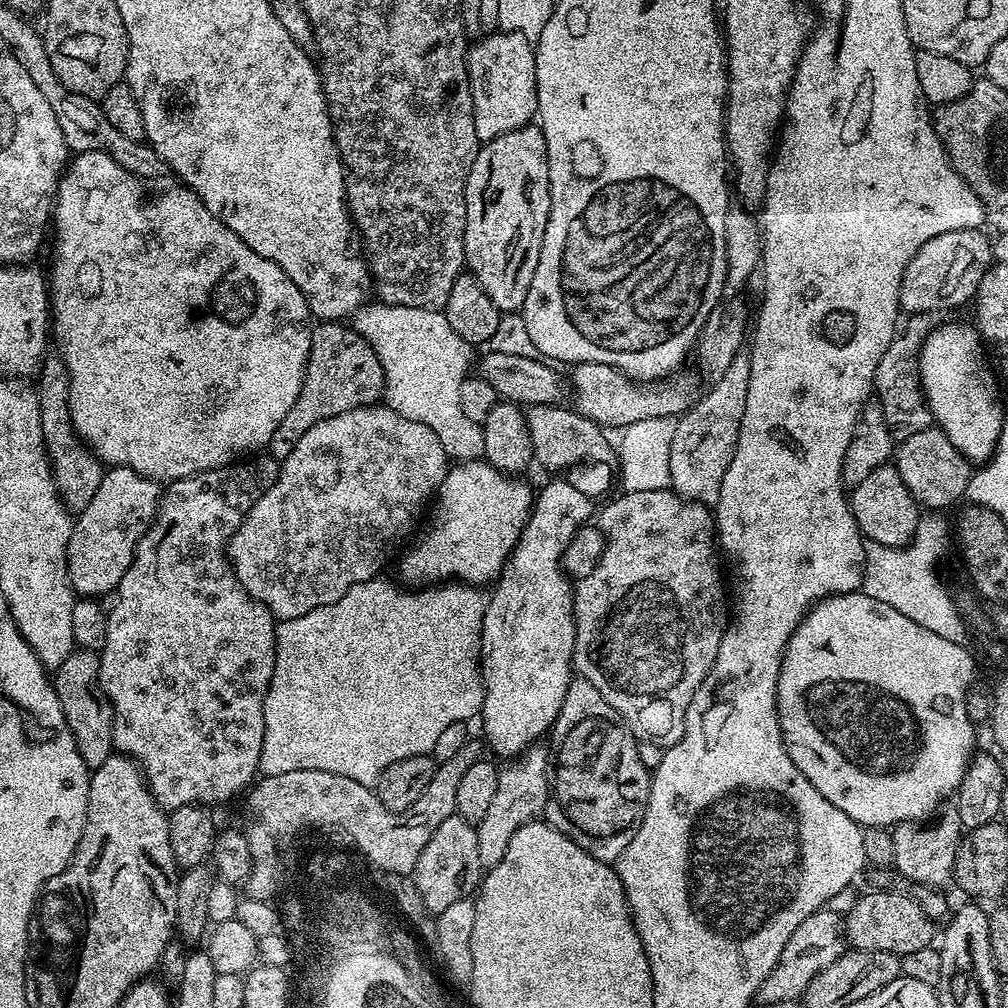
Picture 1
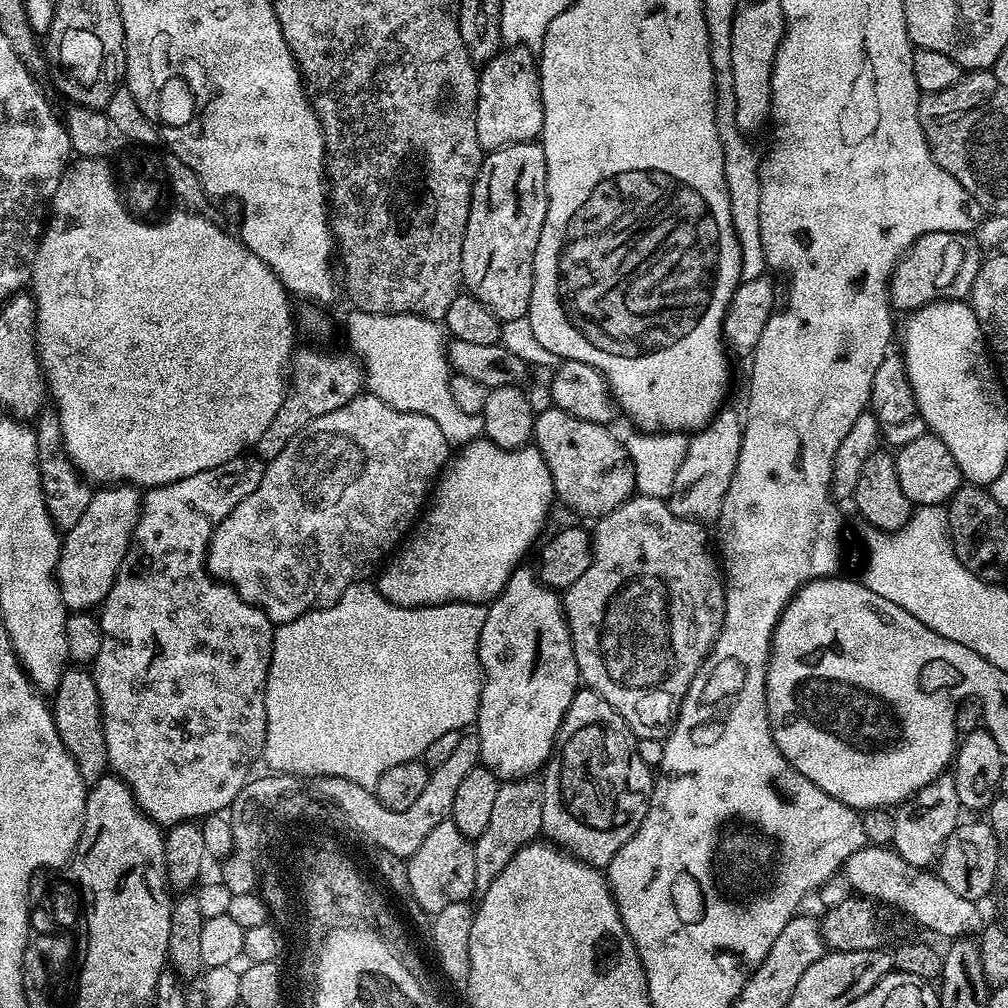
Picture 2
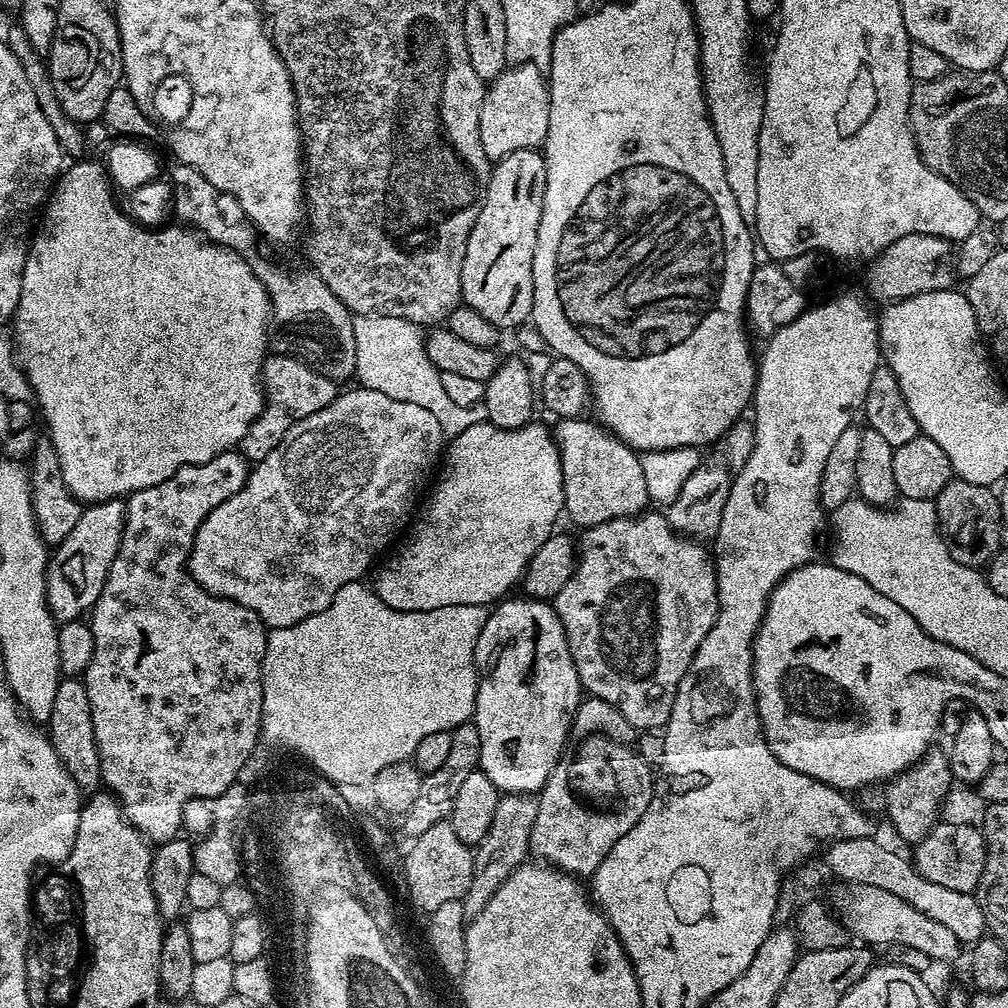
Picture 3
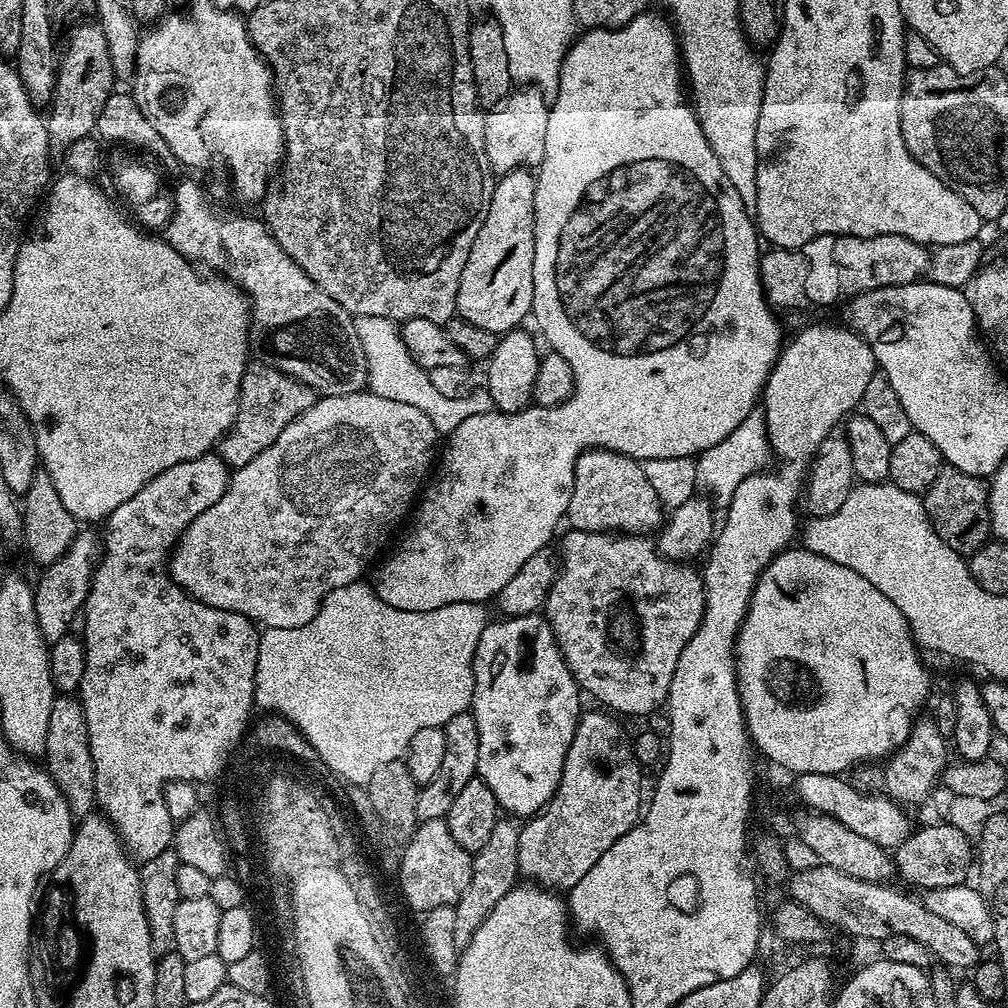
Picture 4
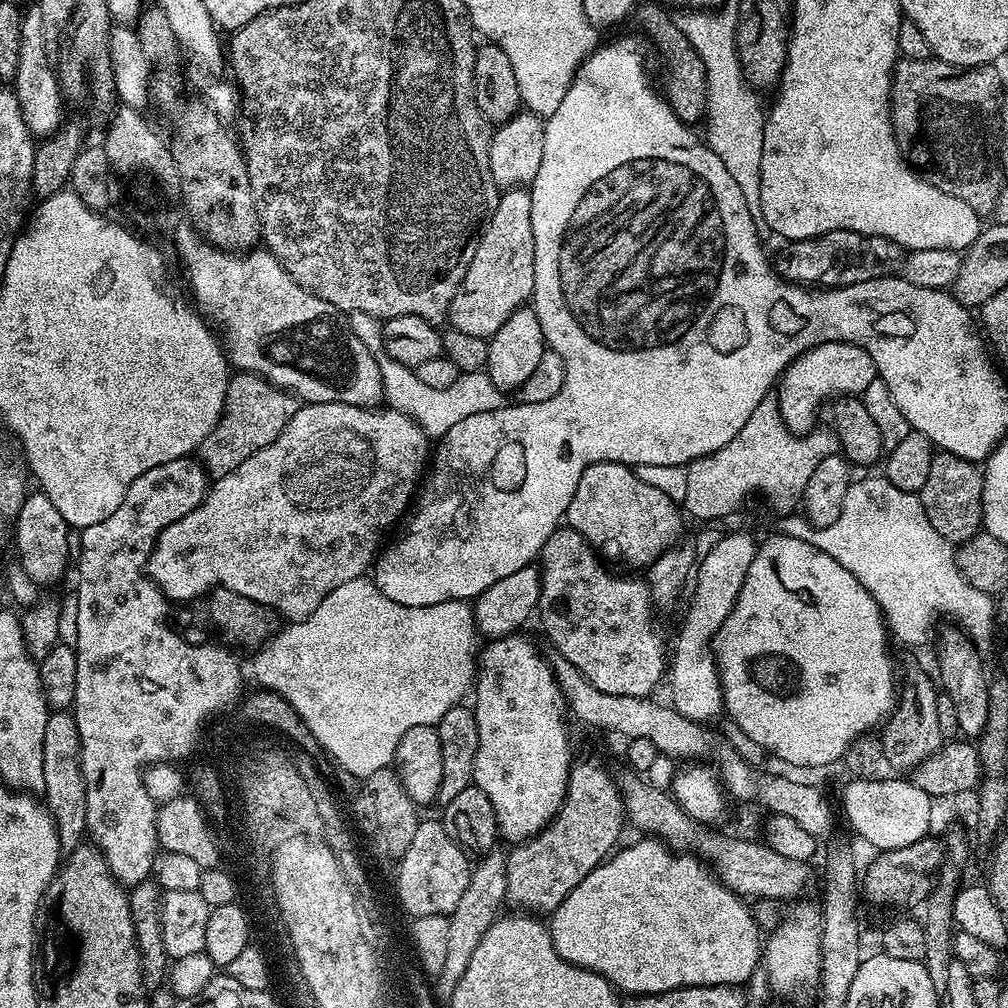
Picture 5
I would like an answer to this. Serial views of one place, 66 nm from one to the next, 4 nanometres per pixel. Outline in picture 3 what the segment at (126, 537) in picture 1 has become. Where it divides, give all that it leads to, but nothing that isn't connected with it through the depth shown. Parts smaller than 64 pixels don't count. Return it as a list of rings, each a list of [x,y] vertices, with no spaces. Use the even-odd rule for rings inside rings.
[[[123,499],[87,505],[81,511],[74,530],[70,530],[70,534],[66,534],[66,538],[55,545],[48,561],[48,571],[44,573],[44,581],[48,609],[60,624],[81,619],[98,602],[102,586],[106,586],[106,574],[110,574],[110,566],[118,554],[124,533],[125,511]]]

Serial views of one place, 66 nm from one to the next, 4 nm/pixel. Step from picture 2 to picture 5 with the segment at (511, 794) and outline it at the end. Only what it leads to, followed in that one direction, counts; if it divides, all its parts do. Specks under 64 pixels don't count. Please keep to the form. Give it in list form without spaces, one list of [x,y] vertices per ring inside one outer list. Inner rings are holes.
[[[493,850],[483,857],[477,863],[480,865],[472,868],[466,894],[462,894],[458,906],[454,906],[454,910],[448,916],[450,935],[446,946],[446,963],[442,965],[442,970],[435,977],[436,984],[434,983],[435,991],[440,991],[444,998],[451,997],[462,974],[466,974],[466,966],[470,966],[470,957],[474,954],[474,949],[478,947],[478,942],[482,942],[482,934],[486,934],[486,930],[490,930],[490,926],[501,915],[500,903],[503,905],[506,900],[505,859],[505,853],[500,853],[500,850]]]

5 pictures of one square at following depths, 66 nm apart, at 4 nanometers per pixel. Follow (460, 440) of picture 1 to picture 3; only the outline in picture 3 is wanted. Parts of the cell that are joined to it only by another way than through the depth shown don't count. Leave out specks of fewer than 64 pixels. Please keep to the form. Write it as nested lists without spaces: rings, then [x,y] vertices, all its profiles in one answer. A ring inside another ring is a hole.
[[[355,315],[352,329],[355,338],[356,378],[363,387],[378,390],[378,394],[386,394],[386,398],[394,398],[398,402],[414,402],[414,406],[430,410],[430,414],[438,418],[438,426],[442,426],[448,438],[462,434],[466,426],[487,421],[488,411],[483,403],[467,408],[454,406],[454,402],[450,402],[446,389],[442,387],[440,372],[434,362],[430,362],[424,349],[425,333],[421,325],[389,316]]]

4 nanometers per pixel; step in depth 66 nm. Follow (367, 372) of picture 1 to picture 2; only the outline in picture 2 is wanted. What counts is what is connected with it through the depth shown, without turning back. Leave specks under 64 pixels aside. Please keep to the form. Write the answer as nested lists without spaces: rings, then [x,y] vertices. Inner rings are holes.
[[[301,347],[290,361],[290,383],[287,385],[284,401],[270,426],[266,426],[266,434],[256,443],[255,455],[267,462],[282,454],[282,446],[294,438],[314,418],[322,418],[322,414],[330,414],[330,410],[338,410],[346,406],[353,398],[361,395],[365,387],[365,373],[360,360],[347,351],[337,356],[323,356],[312,348]]]

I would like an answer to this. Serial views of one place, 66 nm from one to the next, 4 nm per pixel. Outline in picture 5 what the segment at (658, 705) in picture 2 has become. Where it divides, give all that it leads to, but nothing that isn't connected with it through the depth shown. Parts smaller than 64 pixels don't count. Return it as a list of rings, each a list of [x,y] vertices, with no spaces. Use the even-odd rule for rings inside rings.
[[[567,526],[557,527],[546,546],[542,546],[538,557],[540,570],[540,606],[538,620],[544,623],[548,636],[552,639],[555,651],[565,656],[577,670],[590,681],[602,694],[618,696],[651,697],[652,692],[666,676],[666,652],[664,640],[656,629],[652,617],[654,605],[652,590],[639,575],[611,576],[609,565],[598,555],[595,548],[578,534],[578,530]]]

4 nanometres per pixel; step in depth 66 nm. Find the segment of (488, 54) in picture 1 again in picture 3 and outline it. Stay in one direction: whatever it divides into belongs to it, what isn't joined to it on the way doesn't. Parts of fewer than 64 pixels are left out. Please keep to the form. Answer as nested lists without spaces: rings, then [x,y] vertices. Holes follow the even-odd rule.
[[[512,64],[487,85],[480,111],[482,150],[495,162],[516,150],[539,149],[548,136],[550,94],[541,65]]]

